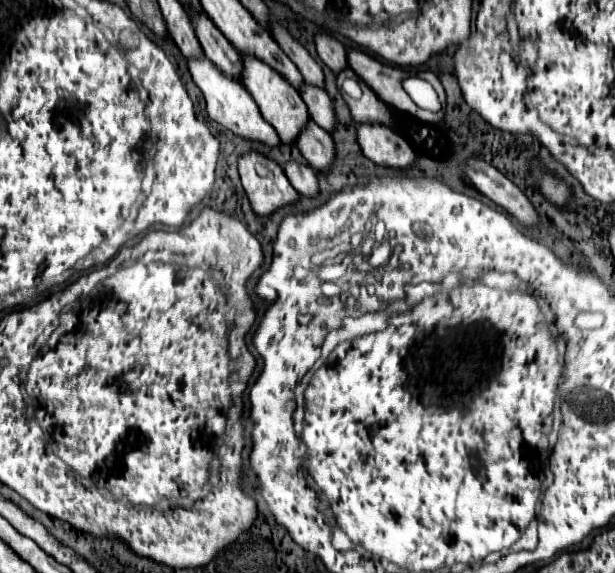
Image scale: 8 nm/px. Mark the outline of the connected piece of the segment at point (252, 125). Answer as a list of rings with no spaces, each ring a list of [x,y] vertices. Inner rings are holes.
[[[202,54],[200,58],[198,56],[188,58],[188,68],[190,68],[192,80],[196,82],[196,86],[202,90],[202,94],[206,98],[206,112],[214,122],[222,124],[224,128],[232,130],[234,134],[250,138],[250,140],[260,140],[268,146],[280,144],[280,138],[278,138],[274,126],[264,122],[254,98],[248,94],[248,90],[244,90],[244,86],[238,80],[234,80],[232,76],[224,74],[218,66],[214,66],[206,54]]]

